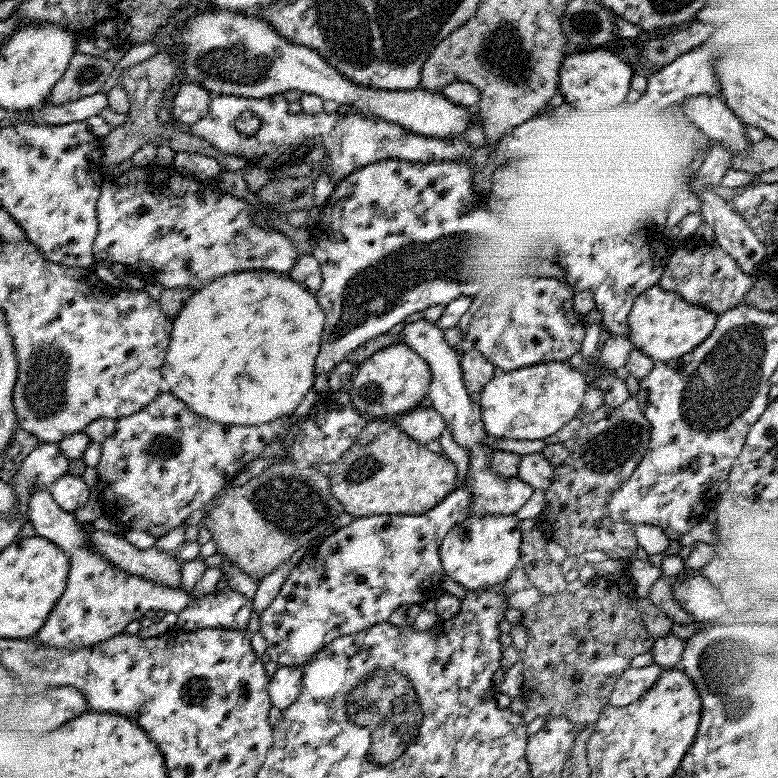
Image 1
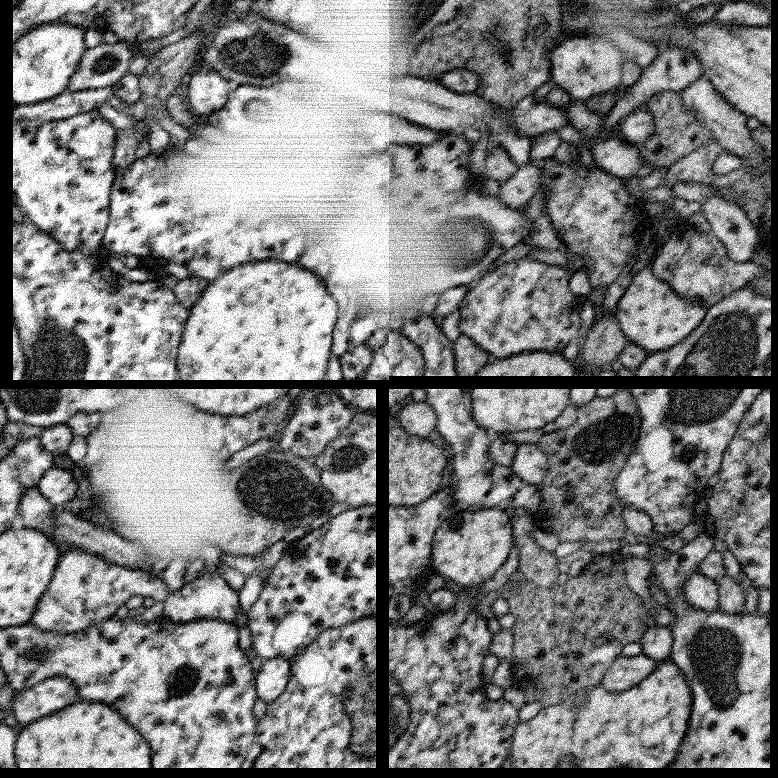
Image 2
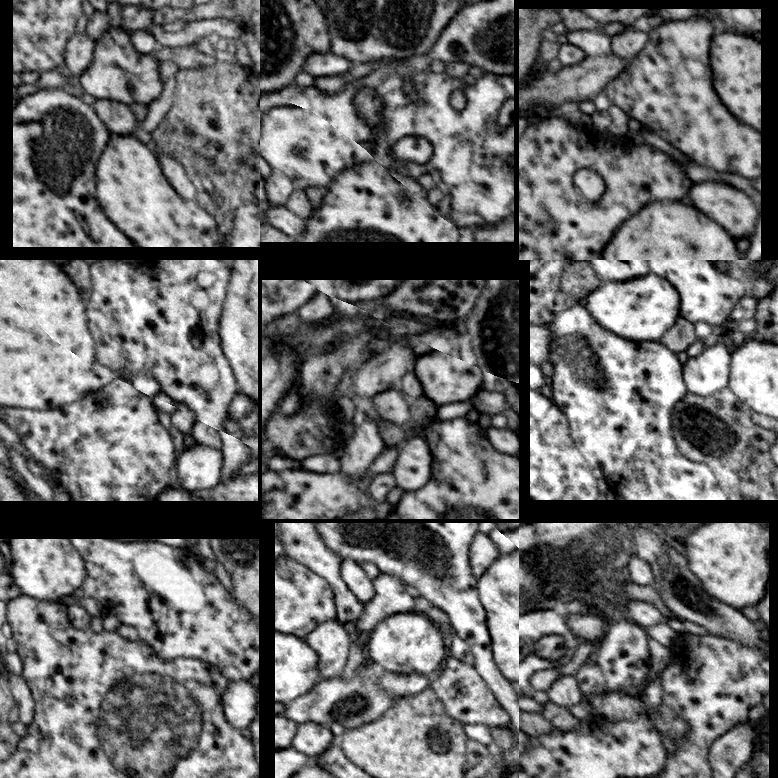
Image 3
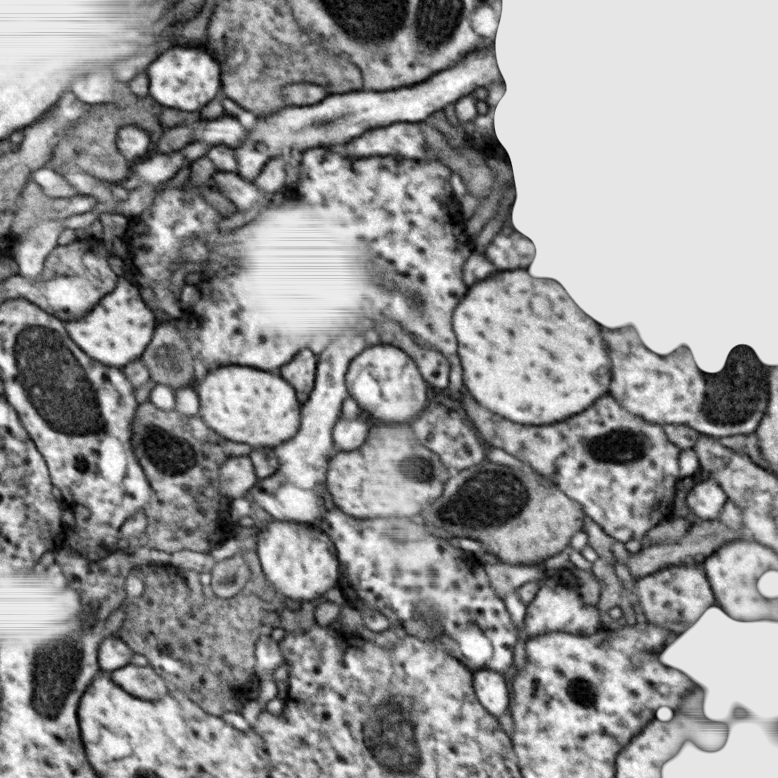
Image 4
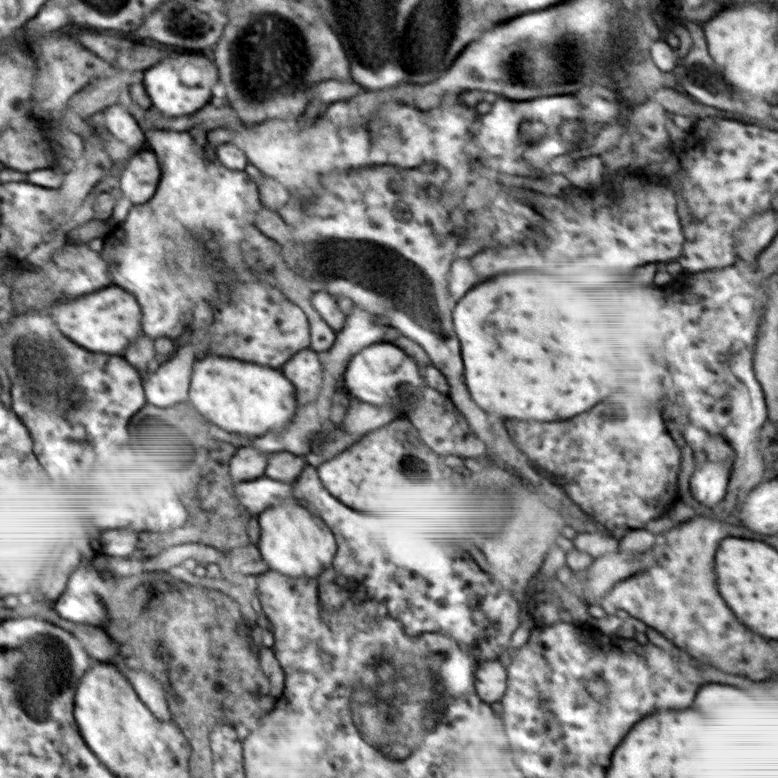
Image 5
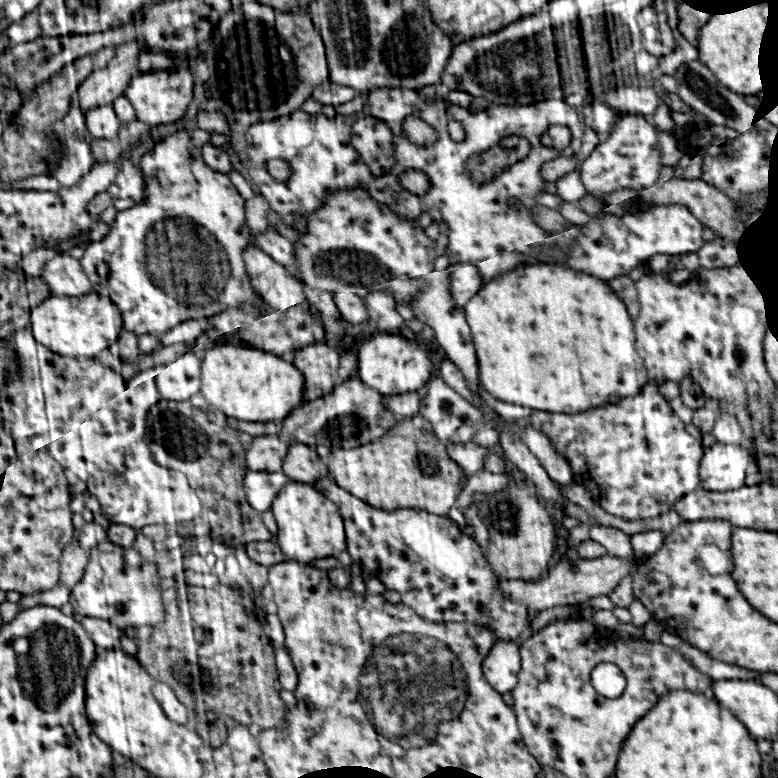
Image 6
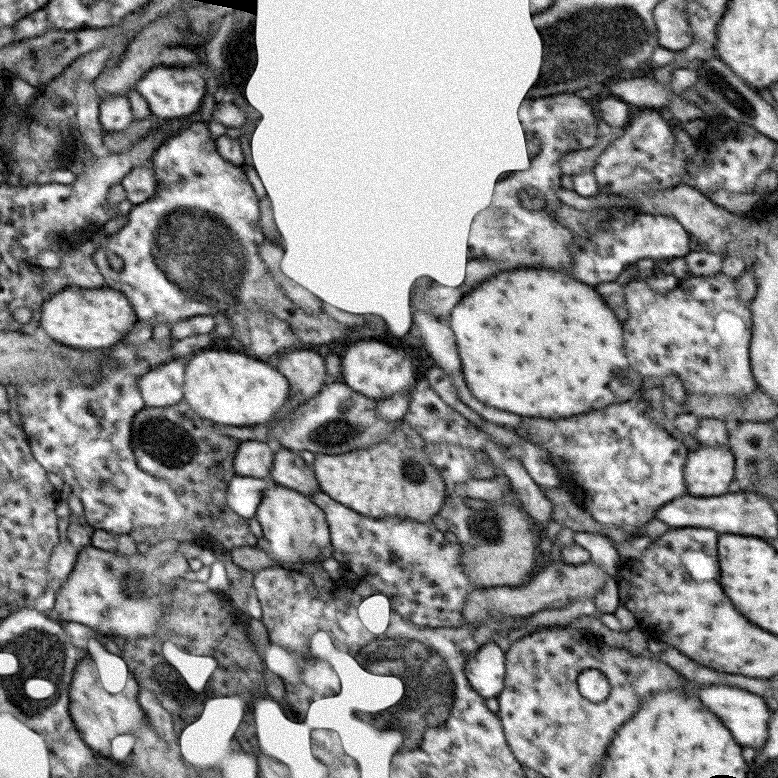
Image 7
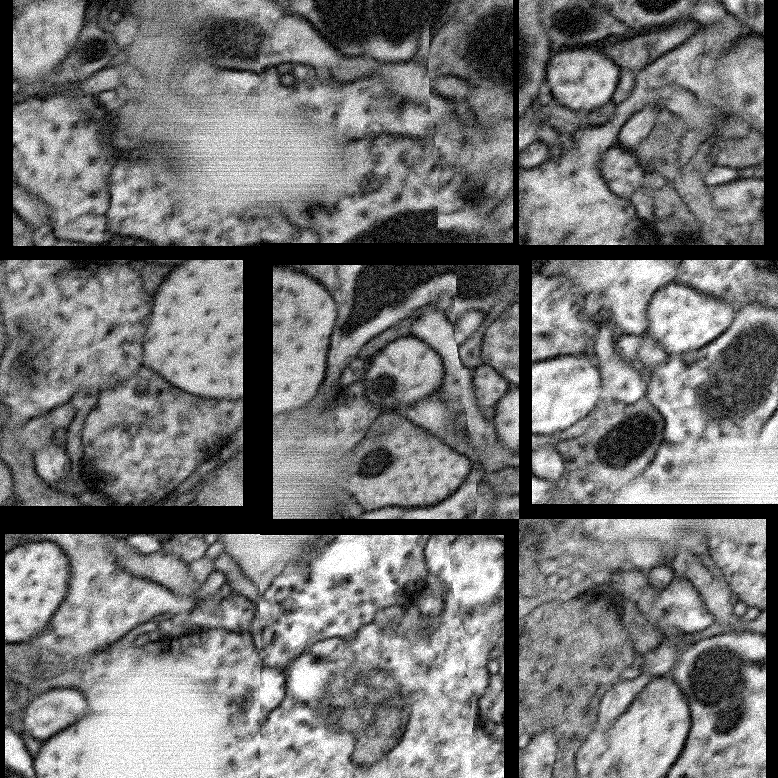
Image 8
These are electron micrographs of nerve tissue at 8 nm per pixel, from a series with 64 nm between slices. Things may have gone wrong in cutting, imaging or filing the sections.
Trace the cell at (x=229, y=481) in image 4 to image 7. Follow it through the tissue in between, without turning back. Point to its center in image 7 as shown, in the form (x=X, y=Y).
(x=255, y=458)

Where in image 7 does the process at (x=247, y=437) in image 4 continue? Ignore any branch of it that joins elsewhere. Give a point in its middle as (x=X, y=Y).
(x=225, y=387)

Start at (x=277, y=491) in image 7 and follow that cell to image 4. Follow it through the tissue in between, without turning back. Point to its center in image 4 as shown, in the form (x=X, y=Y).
(x=301, y=563)

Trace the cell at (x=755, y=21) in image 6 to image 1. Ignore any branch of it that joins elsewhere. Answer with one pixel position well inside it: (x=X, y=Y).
(x=31, y=60)

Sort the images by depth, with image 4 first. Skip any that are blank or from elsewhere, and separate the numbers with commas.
4, 2, 1, 8, 5, 3, 6, 7

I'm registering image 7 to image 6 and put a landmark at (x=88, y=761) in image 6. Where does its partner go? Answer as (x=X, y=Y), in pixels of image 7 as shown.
(x=74, y=767)

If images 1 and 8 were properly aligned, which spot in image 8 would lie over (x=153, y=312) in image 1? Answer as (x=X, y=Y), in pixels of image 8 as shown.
(x=136, y=287)

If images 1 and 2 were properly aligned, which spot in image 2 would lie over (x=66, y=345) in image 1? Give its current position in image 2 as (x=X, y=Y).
(x=78, y=336)

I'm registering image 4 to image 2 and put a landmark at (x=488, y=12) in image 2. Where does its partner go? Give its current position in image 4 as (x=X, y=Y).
(x=282, y=25)

